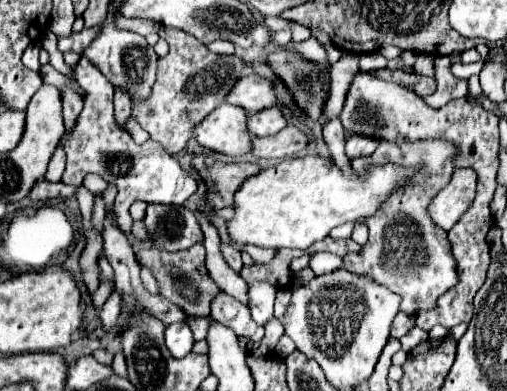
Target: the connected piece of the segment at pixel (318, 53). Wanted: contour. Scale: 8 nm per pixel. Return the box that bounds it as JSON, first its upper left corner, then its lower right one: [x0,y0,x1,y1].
[292,37,328,65]

